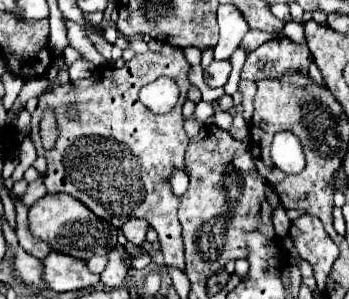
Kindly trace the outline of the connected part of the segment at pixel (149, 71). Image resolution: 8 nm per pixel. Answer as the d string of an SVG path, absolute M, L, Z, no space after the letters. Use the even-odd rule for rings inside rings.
M162 45L158 53L148 51L136 55L122 69L96 67L88 79L54 87L50 93L40 97L40 103L32 113L30 135L38 155L48 159L44 175L48 193L66 193L82 201L96 217L102 217L112 227L122 227L128 219L148 221L160 235L164 263L178 269L184 269L182 229L176 217L180 199L172 195L168 179L174 167L186 171L184 151L190 139L182 127L182 103L186 101L186 91L190 87L188 71L190 63L182 49L174 45ZM162 75L176 81L180 99L172 111L158 115L140 103L138 91ZM70 103L80 107L80 115L74 121L62 115L64 107ZM46 111L56 113L58 137L54 149L44 149L40 141L38 125Z

